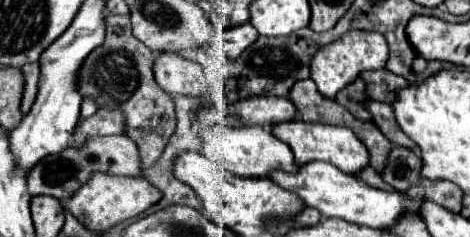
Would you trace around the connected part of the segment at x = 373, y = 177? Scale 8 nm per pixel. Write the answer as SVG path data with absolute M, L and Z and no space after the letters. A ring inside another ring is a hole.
M366 168L366 170L362 170L360 174L356 174L360 180L366 180L370 186L378 186L378 188L386 188L386 190L394 190L394 188L390 188L384 180L382 180L382 176L378 174L378 172L374 172L372 168Z

